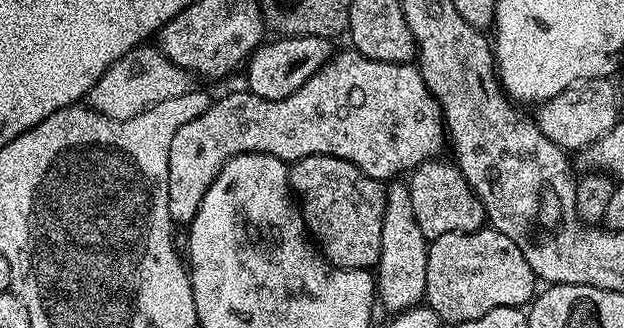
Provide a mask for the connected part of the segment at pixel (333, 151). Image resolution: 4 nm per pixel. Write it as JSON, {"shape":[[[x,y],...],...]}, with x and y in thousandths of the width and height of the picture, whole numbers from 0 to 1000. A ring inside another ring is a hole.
{"shape":[[[564,149],[542,152],[497,241],[466,296],[423,302],[404,290],[399,274],[373,277],[356,302],[343,299],[333,332],[319,345],[313,369],[300,369],[274,427],[271,524],[268,527],[268,649],[279,683],[308,680],[332,576],[351,540],[357,503],[380,473],[421,466],[439,473],[458,491],[529,473],[550,491],[563,491],[588,540],[612,552],[630,552],[641,521],[660,524],[663,509],[705,476],[716,448],[713,369],[707,357],[707,323],[694,302],[692,284],[675,232],[675,207],[662,192],[628,192],[601,186],[582,174]]]}

